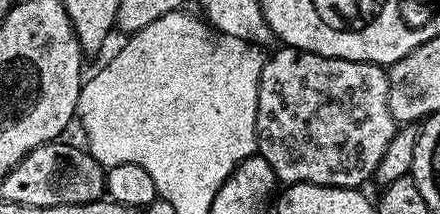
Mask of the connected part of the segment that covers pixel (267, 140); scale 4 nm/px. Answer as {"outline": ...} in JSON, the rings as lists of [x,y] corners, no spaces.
{"outline":[[[279,47],[275,54],[271,53],[266,58],[264,69],[261,71],[259,94],[257,95],[256,131],[257,143],[259,144],[258,156],[273,167],[276,178],[284,186],[300,185],[336,185],[342,189],[359,189],[368,180],[374,178],[375,168],[381,163],[389,143],[393,139],[397,123],[389,111],[389,83],[387,82],[387,69],[381,65],[375,65],[372,61],[350,61],[349,59],[337,59],[310,53],[304,49],[292,49],[290,47]]]}

